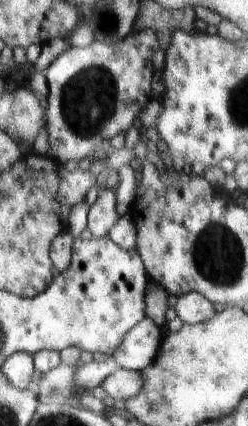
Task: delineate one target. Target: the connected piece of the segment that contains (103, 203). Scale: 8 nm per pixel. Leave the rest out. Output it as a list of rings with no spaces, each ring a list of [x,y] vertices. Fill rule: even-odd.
[[[99,188],[97,200],[88,210],[88,229],[93,237],[100,239],[110,237],[110,231],[121,218],[116,209],[116,194],[114,190]]]

